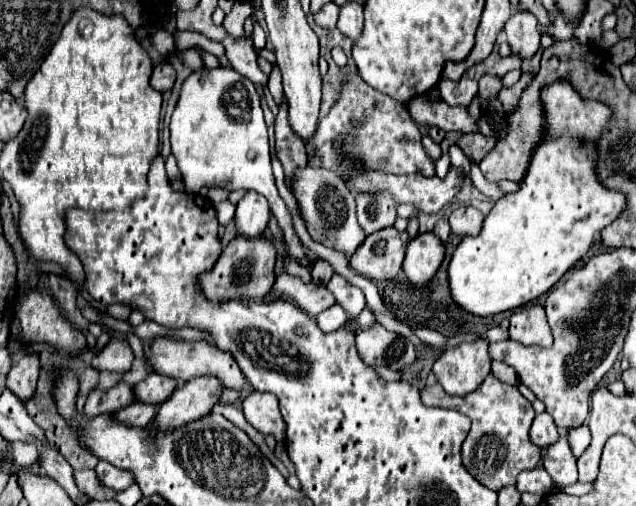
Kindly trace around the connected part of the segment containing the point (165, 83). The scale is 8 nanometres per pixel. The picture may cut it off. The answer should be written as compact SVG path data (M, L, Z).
M164 61L164 63L158 63L158 65L154 67L152 77L150 77L150 85L152 85L156 91L168 91L168 89L172 89L174 79L176 79L176 71L174 71L172 63Z

